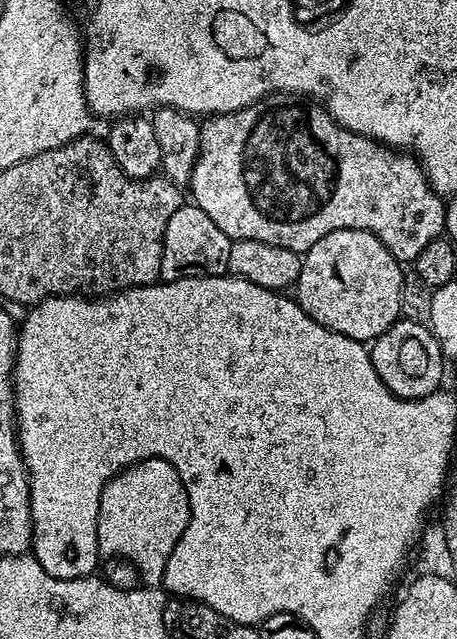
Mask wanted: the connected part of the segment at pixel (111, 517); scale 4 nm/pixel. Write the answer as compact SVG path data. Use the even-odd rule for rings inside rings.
M150 458L143 464L120 471L106 483L102 490L97 521L99 552L103 556L118 557L114 559L130 562L147 586L157 586L162 582L167 561L186 531L189 520L190 498L181 475L170 462L160 458Z

